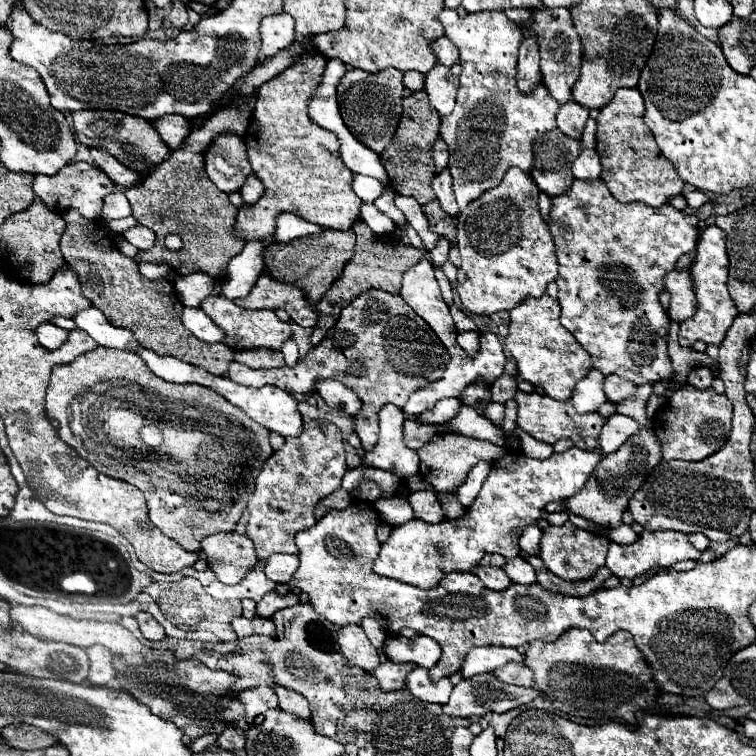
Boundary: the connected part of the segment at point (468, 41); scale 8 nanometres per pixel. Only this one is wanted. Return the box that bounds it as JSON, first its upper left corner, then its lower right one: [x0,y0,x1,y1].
[439,8,561,210]

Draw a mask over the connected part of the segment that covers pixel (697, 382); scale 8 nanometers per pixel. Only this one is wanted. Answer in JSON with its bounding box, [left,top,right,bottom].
[687,366,713,390]

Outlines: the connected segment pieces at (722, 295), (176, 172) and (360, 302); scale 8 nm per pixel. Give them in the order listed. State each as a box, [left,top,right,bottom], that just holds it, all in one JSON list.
[[679,224,738,346],[125,96,255,280],[229,290,449,452]]

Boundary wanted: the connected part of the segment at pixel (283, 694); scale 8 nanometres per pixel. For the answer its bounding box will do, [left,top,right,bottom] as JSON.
[273,686,311,720]

